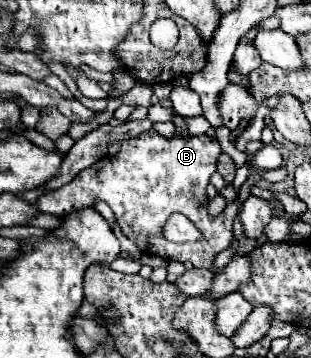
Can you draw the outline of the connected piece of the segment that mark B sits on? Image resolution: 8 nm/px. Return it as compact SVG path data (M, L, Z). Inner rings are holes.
M148 130L138 138L124 140L116 156L98 160L90 168L82 170L70 184L42 194L38 200L40 212L66 216L84 206L94 206L96 200L104 200L114 210L122 232L140 248L142 254L154 254L178 262L190 260L194 268L212 268L214 258L234 242L232 224L240 208L240 202L232 202L218 218L212 218L206 212L206 186L210 176L216 172L216 160L220 154L222 148L218 140L208 138L206 134L184 136L176 130L172 138L166 138L154 130ZM174 212L182 212L188 220L192 220L204 240L192 244L168 242L162 236L162 226Z

